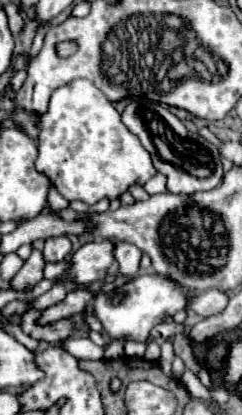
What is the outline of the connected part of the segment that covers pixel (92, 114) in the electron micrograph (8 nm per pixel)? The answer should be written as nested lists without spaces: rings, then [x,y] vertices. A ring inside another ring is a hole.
[[[86,79],[70,81],[68,85],[60,87],[50,97],[50,107],[46,109],[46,115],[38,115],[38,159],[36,159],[36,171],[40,175],[46,175],[52,185],[62,193],[64,199],[80,199],[86,205],[94,205],[102,199],[120,199],[122,193],[126,193],[132,185],[144,185],[148,179],[156,175],[150,153],[142,147],[140,139],[132,135],[120,121],[120,113],[114,109],[114,105],[94,87],[94,83]]]

